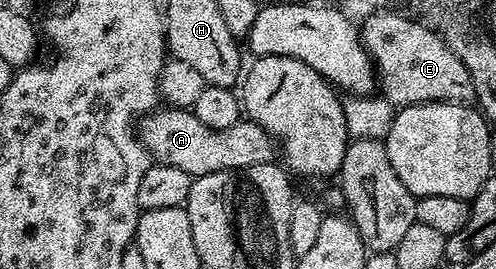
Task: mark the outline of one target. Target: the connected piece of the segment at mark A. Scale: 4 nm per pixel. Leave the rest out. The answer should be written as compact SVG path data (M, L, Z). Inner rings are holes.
M173 106L143 116L138 123L138 134L144 142L144 148L156 163L174 165L193 177L271 163L278 155L277 144L270 133L262 129L262 125L241 121L230 125L230 129L210 129L210 125L202 125L202 121L198 121L191 110Z

